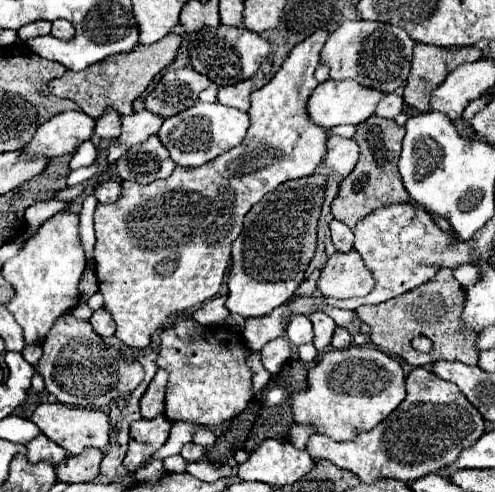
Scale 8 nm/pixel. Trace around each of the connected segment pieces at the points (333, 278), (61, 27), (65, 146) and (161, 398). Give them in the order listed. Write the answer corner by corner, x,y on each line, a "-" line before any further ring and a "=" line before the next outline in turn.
351,249
347,253
333,253
317,281
317,289
323,297
333,299
351,299
351,297
363,297
373,289
375,281
371,277
371,271
365,267
361,255
=
55,19
53,21
53,29
51,29
51,35
53,37
59,37
59,39
71,39
73,37
73,25
65,19
=
59,113
37,129
19,159
55,159
73,153
85,139
93,137
93,127
95,121
85,113
=
159,369
141,399
141,415
145,419
155,419
157,415
165,413
165,387
167,387
167,371

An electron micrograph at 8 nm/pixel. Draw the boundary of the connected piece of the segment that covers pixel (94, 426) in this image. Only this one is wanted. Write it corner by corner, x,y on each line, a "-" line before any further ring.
39,403
33,411
31,421
55,443
59,443
67,455
79,455
85,447
97,447
105,449
109,443
109,419
103,411
93,409
81,409
81,407
69,407
61,403

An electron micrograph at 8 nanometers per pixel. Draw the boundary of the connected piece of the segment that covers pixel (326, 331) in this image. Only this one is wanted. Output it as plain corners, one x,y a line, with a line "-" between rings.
321,311
311,313
309,319
311,319
311,323
313,323
313,331
315,331
313,345
315,345
315,349
317,349
319,353
323,353
323,351
329,347
329,343
331,343
331,335
333,335
333,331
335,331
337,325
335,325
335,321
333,321
331,317
327,317
327,315
321,313

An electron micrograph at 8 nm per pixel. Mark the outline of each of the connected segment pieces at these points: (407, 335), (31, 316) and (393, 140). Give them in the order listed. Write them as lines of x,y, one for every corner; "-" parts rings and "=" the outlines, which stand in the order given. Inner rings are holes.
443,267
431,281
419,285
417,289
411,289
381,305
359,307
357,317
371,327
369,335
371,343
375,343
385,351
395,353
413,367
431,365
435,361
461,361
465,365
477,365
479,357
479,351
475,349
477,335
473,335
471,331
467,333
459,331
461,311
463,311
463,289
459,281
453,277
453,271
-
421,335
433,341
433,349
429,353
419,353
411,345
411,341
=
65,209
47,219
19,253
3,265
1,273
15,289
15,295
5,307
21,325
25,345
41,345
55,321
63,317
71,305
81,301
79,281
85,265
87,259
79,239
79,215
73,209
=
377,115
365,119
361,125
357,125
353,139
359,145
359,161
357,161
355,169
351,171
351,175
343,179
339,193
331,203
331,213
337,221
343,221
345,225
355,227
355,223
359,219
363,219
369,211
373,211
377,207
399,203
399,201
411,203
409,195
403,189
399,171
397,171
403,135
405,135
403,125
397,125
393,119
383,119

